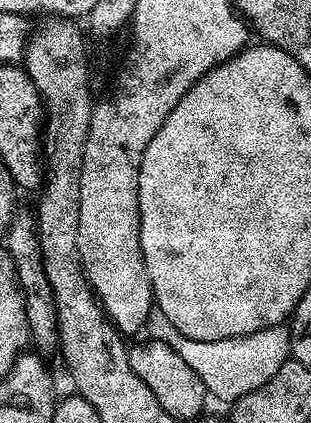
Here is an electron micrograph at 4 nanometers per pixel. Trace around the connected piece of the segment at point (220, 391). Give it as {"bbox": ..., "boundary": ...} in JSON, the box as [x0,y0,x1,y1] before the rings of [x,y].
{"bbox":[145,309,292,401],"boundary":[[[158,309],[148,315],[145,323],[147,336],[162,341],[176,353],[202,381],[205,392],[216,399],[235,401],[262,389],[278,369],[288,362],[292,354],[292,333],[287,326],[258,329],[258,333],[246,333],[242,337],[226,337],[222,341],[194,341],[192,337],[179,332],[170,319]]]}

